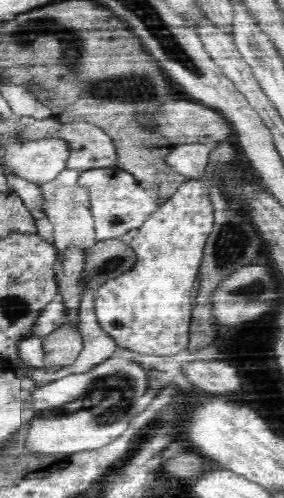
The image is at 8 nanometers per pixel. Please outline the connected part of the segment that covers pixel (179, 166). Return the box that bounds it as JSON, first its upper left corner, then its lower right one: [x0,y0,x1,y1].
[163,142,213,179]

